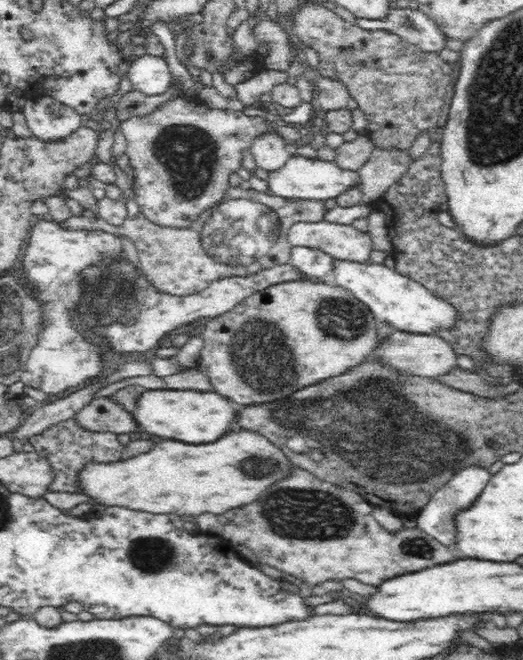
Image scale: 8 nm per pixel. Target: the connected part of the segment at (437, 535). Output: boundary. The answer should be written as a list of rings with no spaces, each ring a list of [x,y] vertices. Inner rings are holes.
[[[481,465],[464,466],[458,472],[454,472],[444,486],[440,487],[436,494],[432,494],[432,498],[429,498],[429,501],[414,515],[417,527],[445,546],[454,544],[455,542],[452,542],[452,514],[456,514],[456,510],[460,510],[460,506],[468,506],[468,502],[474,502],[476,496],[488,484],[490,476],[492,476],[490,470]]]

